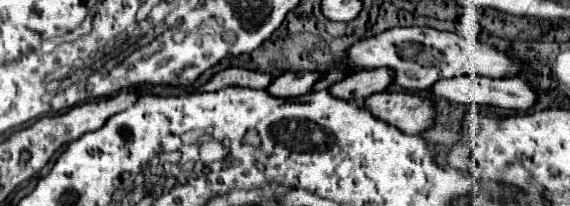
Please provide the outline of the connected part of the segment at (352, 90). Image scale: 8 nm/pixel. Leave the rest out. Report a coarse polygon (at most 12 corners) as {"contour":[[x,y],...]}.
{"contour":[[391,69],[347,75],[329,91],[339,99],[367,99],[391,85]]}

